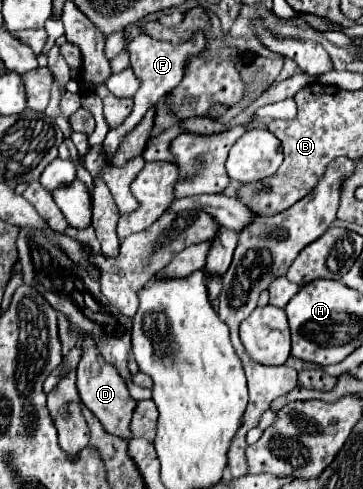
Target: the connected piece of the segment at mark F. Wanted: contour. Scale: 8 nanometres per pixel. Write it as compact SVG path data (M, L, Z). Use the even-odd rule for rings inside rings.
M196 33L192 37L192 41L186 41L184 45L168 45L168 41L158 41L158 39L150 37L150 35L136 37L132 41L132 45L128 45L130 65L132 65L134 73L142 79L142 87L134 95L134 109L132 109L128 121L124 121L124 125L120 125L120 129L110 129L108 135L106 135L106 139L104 139L104 151L108 153L108 157L112 157L116 153L122 137L144 117L144 113L148 111L148 107L154 105L154 103L158 103L164 95L168 95L176 85L182 83L186 67L188 67L188 61L192 57L198 57L200 53L204 53L204 49L206 49L206 37L202 33Z

